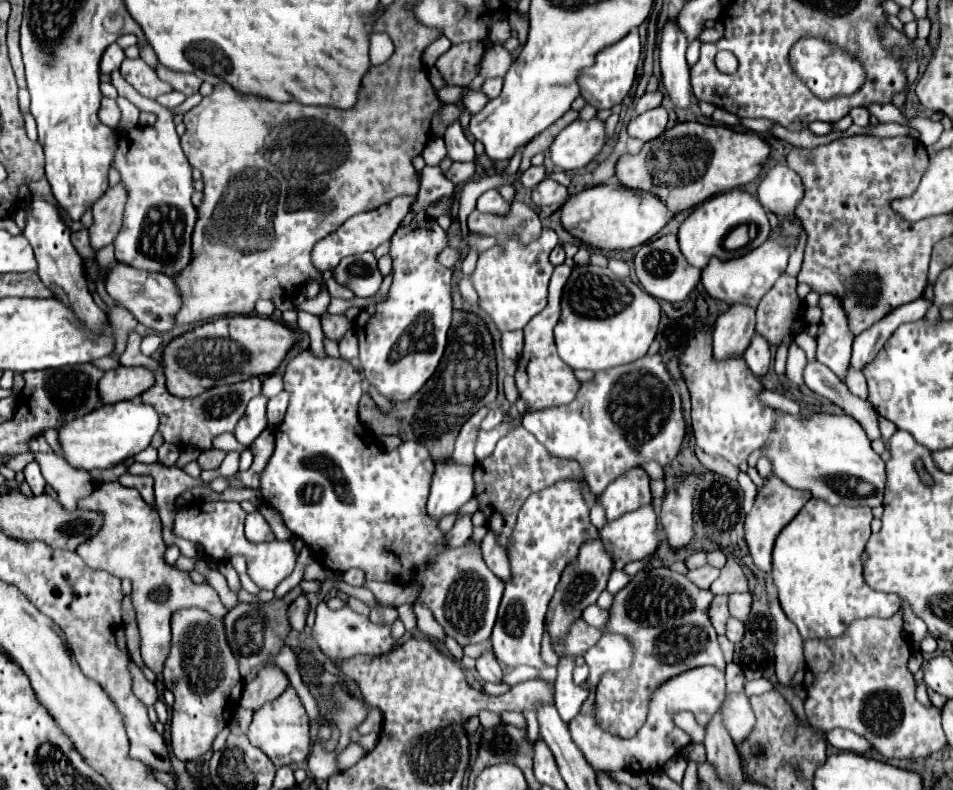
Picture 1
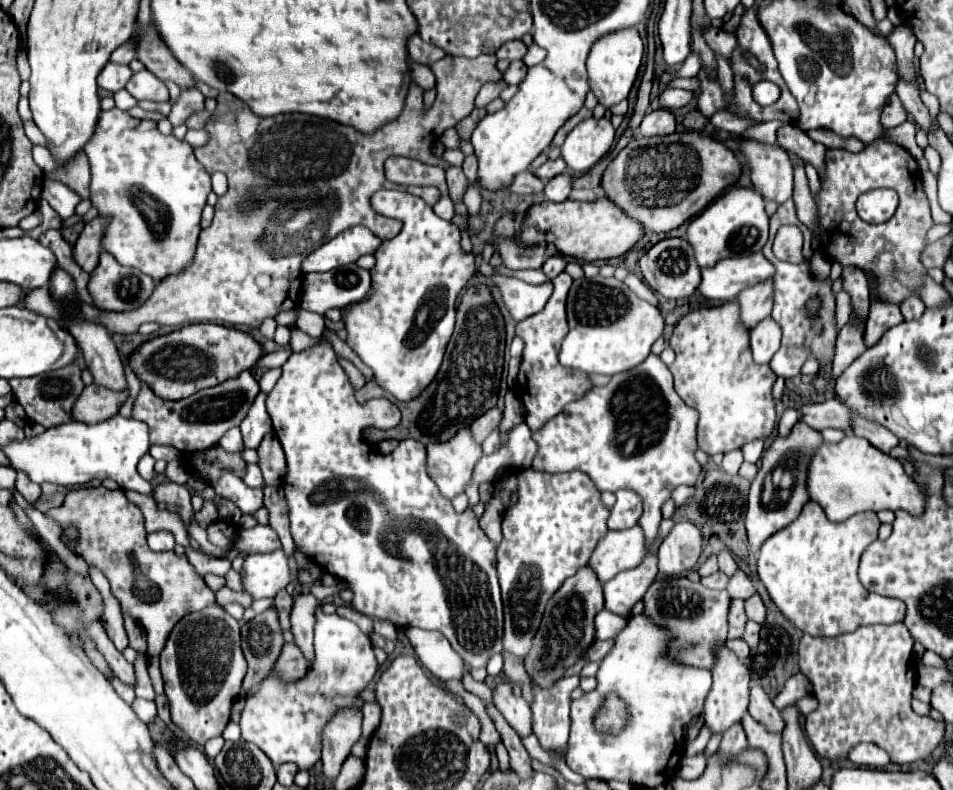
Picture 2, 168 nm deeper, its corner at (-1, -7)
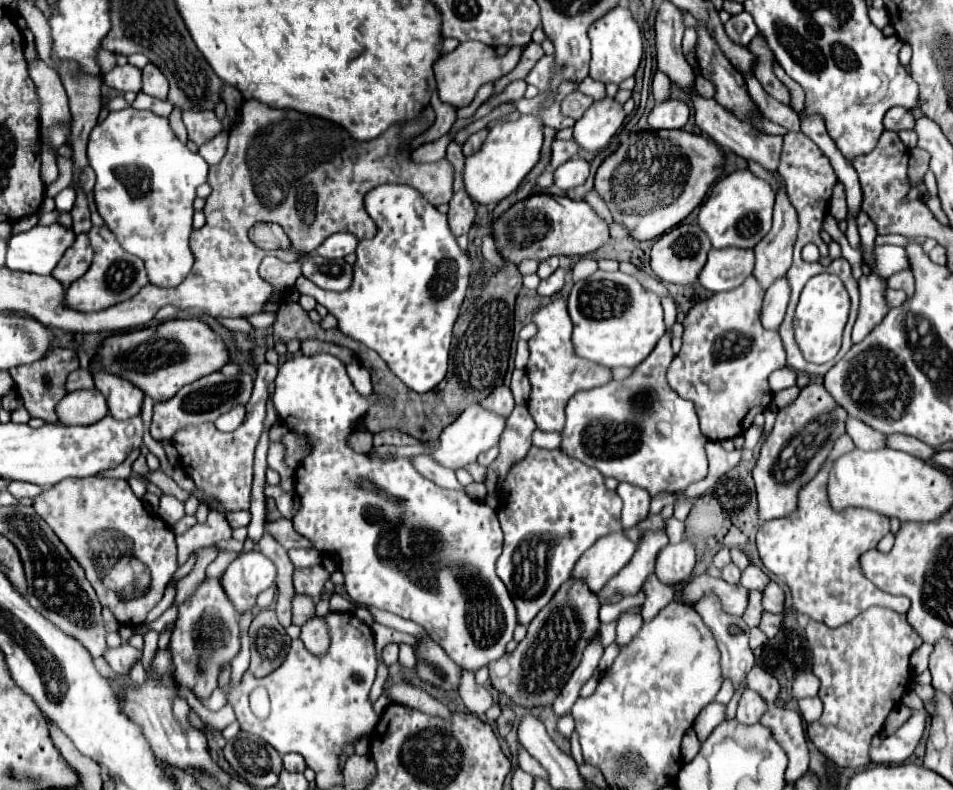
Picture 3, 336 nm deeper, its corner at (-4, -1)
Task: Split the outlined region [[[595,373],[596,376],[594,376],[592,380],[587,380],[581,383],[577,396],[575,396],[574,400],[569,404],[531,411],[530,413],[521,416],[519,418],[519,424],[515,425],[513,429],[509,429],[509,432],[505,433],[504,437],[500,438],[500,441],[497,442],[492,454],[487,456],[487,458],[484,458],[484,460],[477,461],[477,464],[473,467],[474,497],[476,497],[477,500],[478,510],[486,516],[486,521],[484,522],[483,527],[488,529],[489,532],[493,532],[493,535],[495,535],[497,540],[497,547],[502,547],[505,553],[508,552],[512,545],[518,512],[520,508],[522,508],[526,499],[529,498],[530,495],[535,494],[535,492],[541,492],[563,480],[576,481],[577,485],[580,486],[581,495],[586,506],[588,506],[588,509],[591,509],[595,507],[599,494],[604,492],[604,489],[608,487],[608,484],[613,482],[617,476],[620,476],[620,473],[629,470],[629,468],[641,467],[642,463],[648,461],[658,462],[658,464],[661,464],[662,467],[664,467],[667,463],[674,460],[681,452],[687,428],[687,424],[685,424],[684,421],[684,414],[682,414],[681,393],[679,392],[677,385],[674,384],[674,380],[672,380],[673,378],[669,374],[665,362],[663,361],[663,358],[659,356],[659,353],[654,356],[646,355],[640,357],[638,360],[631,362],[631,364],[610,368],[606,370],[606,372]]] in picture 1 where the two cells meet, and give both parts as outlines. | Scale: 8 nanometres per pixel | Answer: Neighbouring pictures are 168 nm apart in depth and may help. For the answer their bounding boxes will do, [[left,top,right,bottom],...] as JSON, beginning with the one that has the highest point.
[[519,353,687,497],[473,424,596,553]]

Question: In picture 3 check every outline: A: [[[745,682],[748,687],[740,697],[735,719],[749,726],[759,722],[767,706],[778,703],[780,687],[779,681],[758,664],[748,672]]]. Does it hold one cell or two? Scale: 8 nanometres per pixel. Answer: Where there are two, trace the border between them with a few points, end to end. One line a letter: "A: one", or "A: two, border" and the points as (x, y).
A: two, border (746, 688), (754, 690), (767, 705)

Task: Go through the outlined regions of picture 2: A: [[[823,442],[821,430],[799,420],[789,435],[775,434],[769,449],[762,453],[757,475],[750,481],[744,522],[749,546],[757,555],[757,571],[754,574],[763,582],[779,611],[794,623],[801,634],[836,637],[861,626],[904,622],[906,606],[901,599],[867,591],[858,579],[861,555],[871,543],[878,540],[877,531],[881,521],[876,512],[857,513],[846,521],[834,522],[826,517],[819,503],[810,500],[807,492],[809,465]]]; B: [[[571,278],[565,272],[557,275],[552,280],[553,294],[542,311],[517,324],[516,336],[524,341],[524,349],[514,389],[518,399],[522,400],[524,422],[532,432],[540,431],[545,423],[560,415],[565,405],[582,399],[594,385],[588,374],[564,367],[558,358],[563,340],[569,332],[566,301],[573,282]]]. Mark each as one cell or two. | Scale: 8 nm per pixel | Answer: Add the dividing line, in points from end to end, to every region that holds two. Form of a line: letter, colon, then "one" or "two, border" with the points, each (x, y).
A: two, border (809, 499), (790, 523), (773, 532), (755, 551)
B: one

